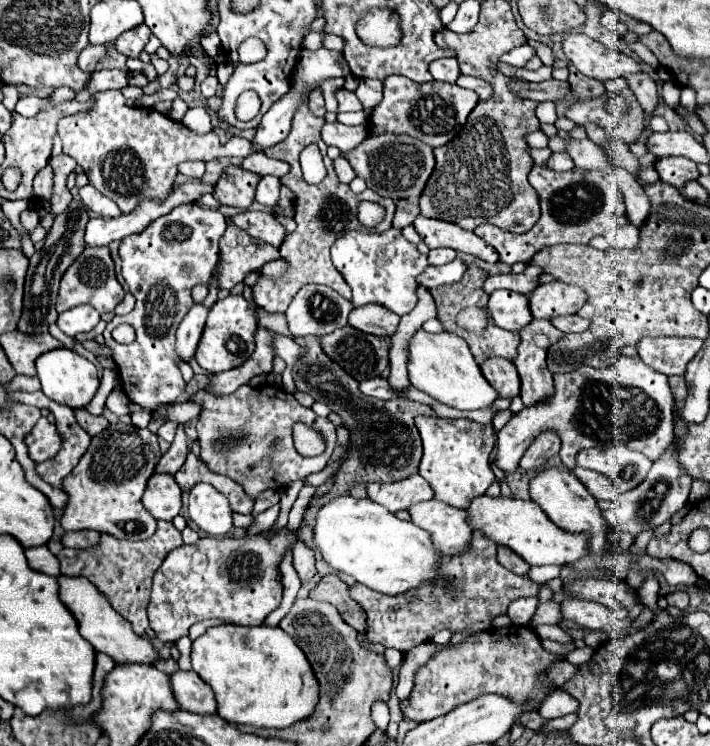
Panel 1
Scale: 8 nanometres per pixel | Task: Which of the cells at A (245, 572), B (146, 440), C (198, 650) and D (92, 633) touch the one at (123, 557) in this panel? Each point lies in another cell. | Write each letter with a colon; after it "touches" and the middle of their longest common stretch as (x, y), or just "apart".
A: touches (152, 583)
B: touches (130, 538)
C: apart
D: touches (107, 601)

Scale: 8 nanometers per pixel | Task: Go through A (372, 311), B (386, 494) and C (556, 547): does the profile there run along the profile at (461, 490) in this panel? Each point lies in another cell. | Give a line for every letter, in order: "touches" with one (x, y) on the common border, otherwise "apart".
A: apart
B: touches (427, 483)
C: touches (473, 500)

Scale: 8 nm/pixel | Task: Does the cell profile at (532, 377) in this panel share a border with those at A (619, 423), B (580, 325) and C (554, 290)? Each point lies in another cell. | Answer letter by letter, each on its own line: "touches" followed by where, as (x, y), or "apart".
A: touches (549, 398)
B: touches (557, 327)
C: touches (541, 319)

